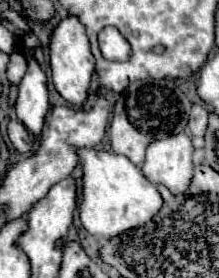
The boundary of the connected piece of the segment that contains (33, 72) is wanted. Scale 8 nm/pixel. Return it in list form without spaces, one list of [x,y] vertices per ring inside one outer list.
[[[24,43],[18,45],[20,53],[26,57],[26,73],[18,85],[16,99],[16,115],[28,127],[30,133],[40,135],[42,125],[46,121],[48,105],[48,89],[46,89],[46,73],[42,71],[36,57],[28,51]]]

